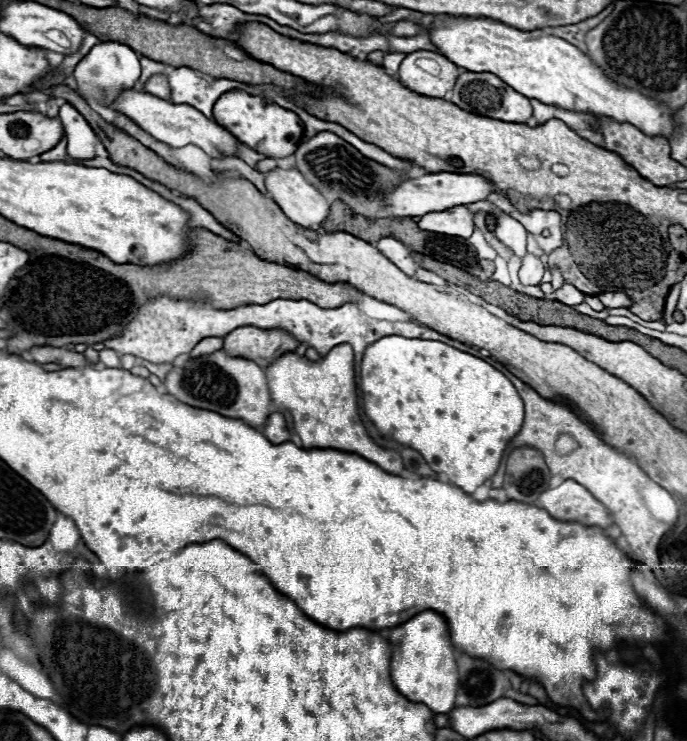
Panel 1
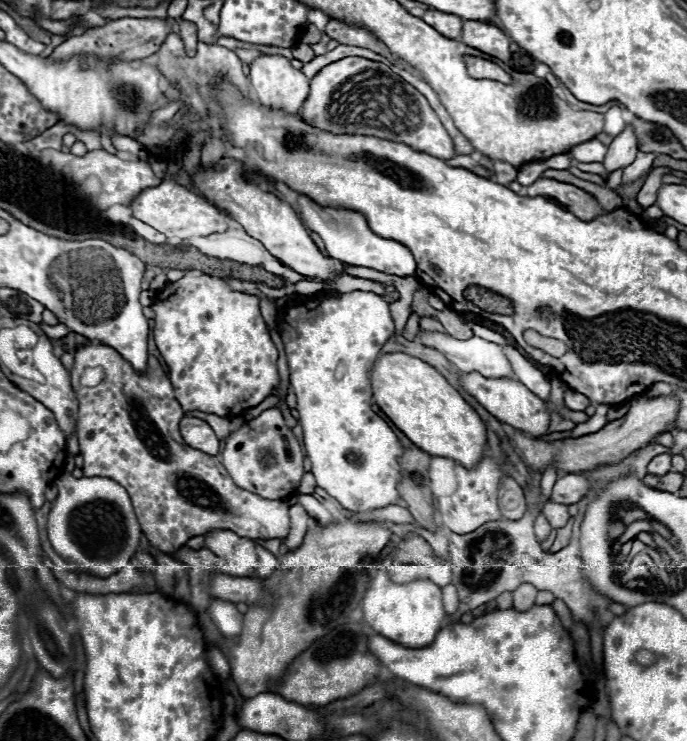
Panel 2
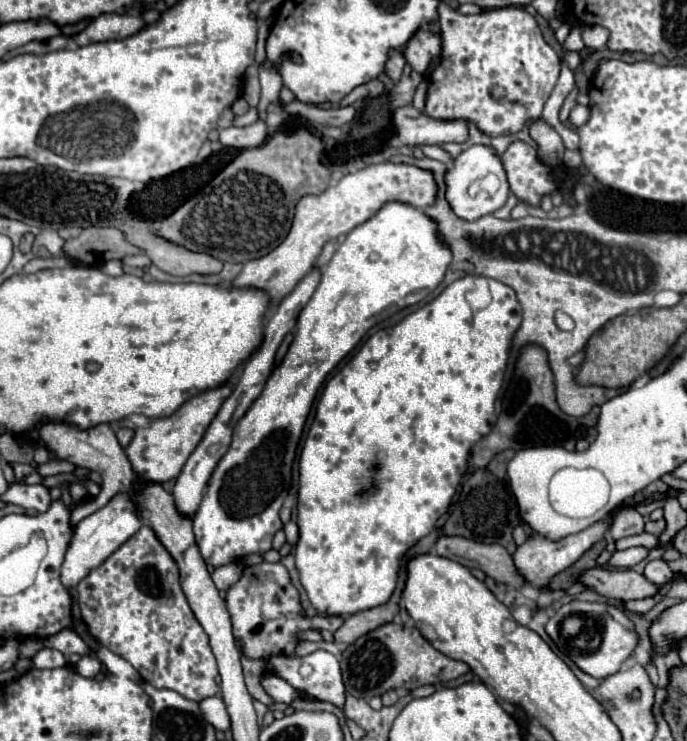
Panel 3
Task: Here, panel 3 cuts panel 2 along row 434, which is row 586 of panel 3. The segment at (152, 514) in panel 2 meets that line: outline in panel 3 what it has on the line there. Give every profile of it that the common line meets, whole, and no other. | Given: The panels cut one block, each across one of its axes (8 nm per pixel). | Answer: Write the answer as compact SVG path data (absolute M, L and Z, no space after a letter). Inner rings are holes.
M144 524L130 540L126 540L114 554L110 554L98 568L90 570L90 574L78 584L78 604L82 612L82 620L88 632L110 652L128 660L146 682L154 688L168 688L176 690L188 700L204 700L208 696L216 696L218 684L218 666L208 644L208 636L202 630L200 622L196 620L188 600L180 588L180 572L158 540L156 532Z

